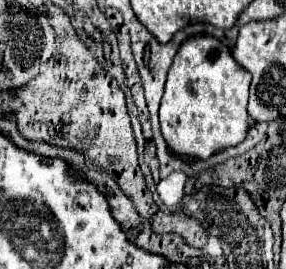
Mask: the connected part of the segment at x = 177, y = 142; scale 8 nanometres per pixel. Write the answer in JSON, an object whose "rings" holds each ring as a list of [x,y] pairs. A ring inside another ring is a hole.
{"rings":[[[198,34],[182,44],[170,66],[160,104],[160,128],[172,152],[206,160],[224,148],[240,144],[252,126],[252,118],[246,112],[248,86],[250,74],[236,64],[220,40]]]}

